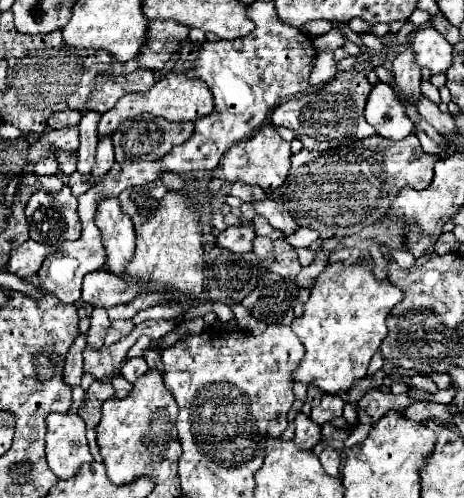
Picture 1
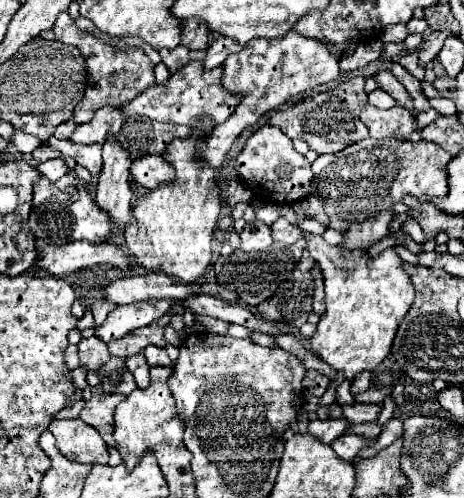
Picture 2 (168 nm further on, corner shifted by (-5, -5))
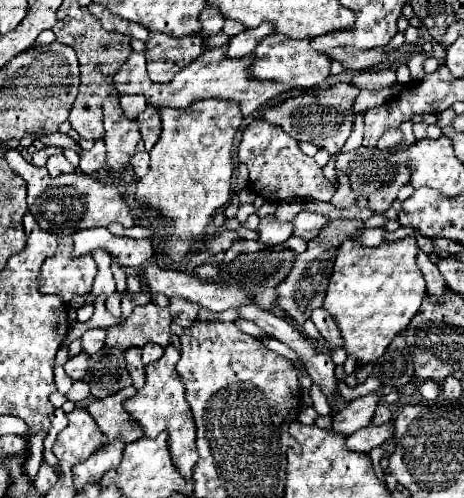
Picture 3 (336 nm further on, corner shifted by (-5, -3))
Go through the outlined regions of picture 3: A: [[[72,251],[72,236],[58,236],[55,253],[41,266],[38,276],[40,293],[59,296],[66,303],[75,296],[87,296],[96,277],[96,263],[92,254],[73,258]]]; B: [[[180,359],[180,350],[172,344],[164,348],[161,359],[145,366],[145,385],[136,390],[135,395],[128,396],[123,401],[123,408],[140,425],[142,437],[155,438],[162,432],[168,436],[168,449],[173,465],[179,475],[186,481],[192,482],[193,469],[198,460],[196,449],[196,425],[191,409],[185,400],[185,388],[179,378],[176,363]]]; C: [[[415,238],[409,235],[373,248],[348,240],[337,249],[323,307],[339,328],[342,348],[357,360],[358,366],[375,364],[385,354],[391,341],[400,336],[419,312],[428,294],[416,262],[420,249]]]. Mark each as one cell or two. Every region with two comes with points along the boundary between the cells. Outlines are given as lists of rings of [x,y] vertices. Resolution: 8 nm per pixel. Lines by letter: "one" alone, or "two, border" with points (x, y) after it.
A: one
B: one
C: one

